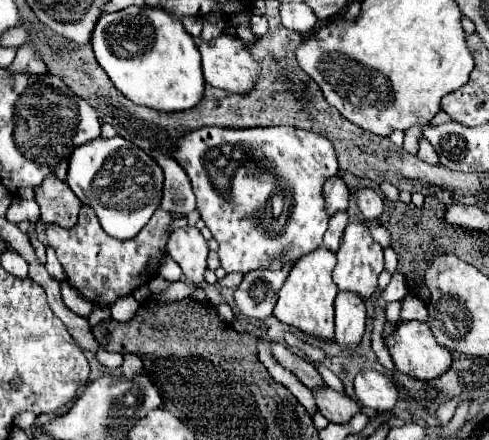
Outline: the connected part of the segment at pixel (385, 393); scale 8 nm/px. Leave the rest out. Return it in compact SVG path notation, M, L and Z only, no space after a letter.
M363 370L355 376L355 394L363 406L377 412L389 412L397 402L397 386L377 370Z

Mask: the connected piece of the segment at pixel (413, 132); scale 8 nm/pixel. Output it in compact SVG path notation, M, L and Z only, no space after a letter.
M417 124L405 132L405 144L403 144L403 150L407 150L409 154L417 154L417 150L419 150L421 128L423 128L423 126Z

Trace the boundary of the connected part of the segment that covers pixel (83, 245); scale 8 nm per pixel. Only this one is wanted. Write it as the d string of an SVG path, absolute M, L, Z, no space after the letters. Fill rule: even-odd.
M81 206L79 220L73 228L61 228L57 224L47 224L45 234L49 244L55 248L59 262L65 270L69 286L73 286L85 300L97 306L113 306L119 298L133 294L133 290L147 284L157 276L161 260L165 258L167 228L173 218L169 212L157 208L147 226L131 240L117 240L101 230L101 224L89 206Z

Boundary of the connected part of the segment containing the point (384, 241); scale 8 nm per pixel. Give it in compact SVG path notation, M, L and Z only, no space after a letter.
M373 222L373 224L369 226L369 230L371 230L373 240L377 240L381 246L389 246L389 232L387 232L387 230L385 230L381 224Z

